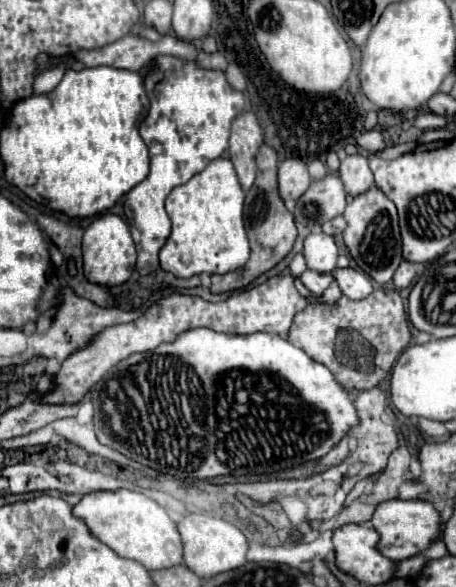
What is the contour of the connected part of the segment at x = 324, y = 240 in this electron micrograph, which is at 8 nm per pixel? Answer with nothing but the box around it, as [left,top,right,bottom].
[303,232,337,274]

